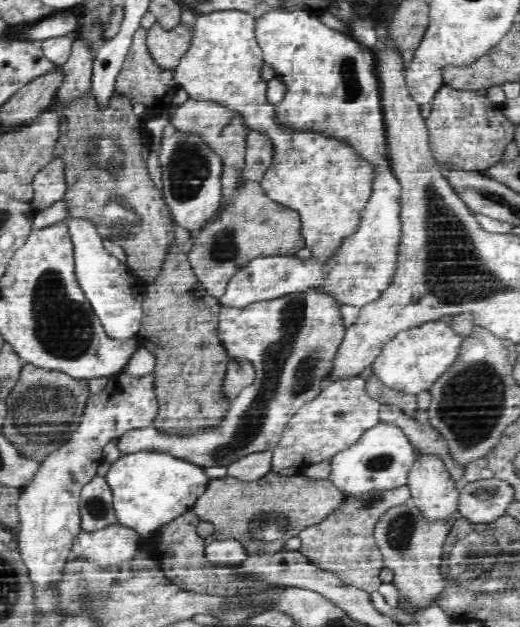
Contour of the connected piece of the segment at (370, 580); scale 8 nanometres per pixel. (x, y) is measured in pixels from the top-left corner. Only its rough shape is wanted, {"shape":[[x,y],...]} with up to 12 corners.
{"shape":[[407,484],[345,498],[300,531],[312,564],[369,593],[385,562],[373,533]]}

